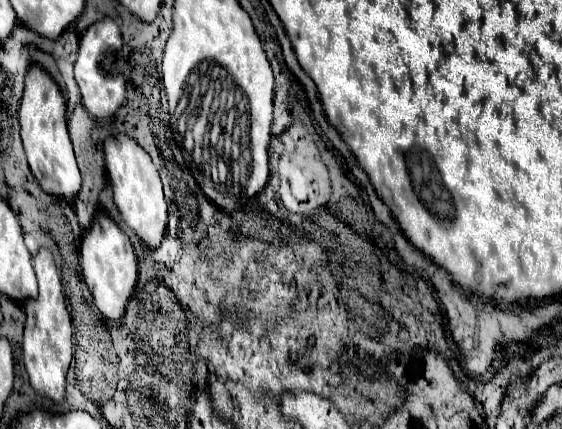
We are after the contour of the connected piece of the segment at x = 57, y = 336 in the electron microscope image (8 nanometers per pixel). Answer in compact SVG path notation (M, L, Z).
M39 250L33 256L35 274L39 280L39 296L27 298L23 302L23 312L27 316L25 320L25 332L23 332L23 362L25 370L29 374L31 386L49 396L55 402L63 402L65 396L65 376L69 370L69 364L73 360L73 330L71 330L71 316L65 306L63 298L63 286L61 286L61 272L57 270L55 258L49 250Z

